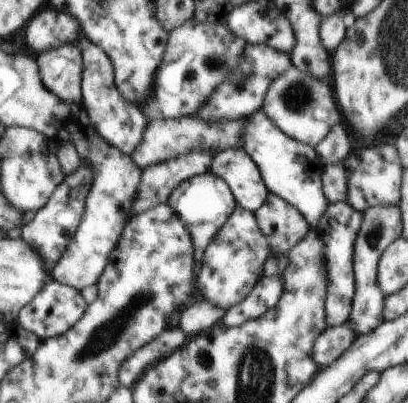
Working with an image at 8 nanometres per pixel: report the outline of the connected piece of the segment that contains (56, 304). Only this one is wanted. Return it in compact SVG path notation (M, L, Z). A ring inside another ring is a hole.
M51 278L38 294L35 299L31 300L29 304L19 311L18 323L29 332L37 334L42 341L61 336L65 332L73 328L78 320L82 319L82 316L89 310L89 306L81 291L73 288L71 285L63 284L60 281L55 281Z

